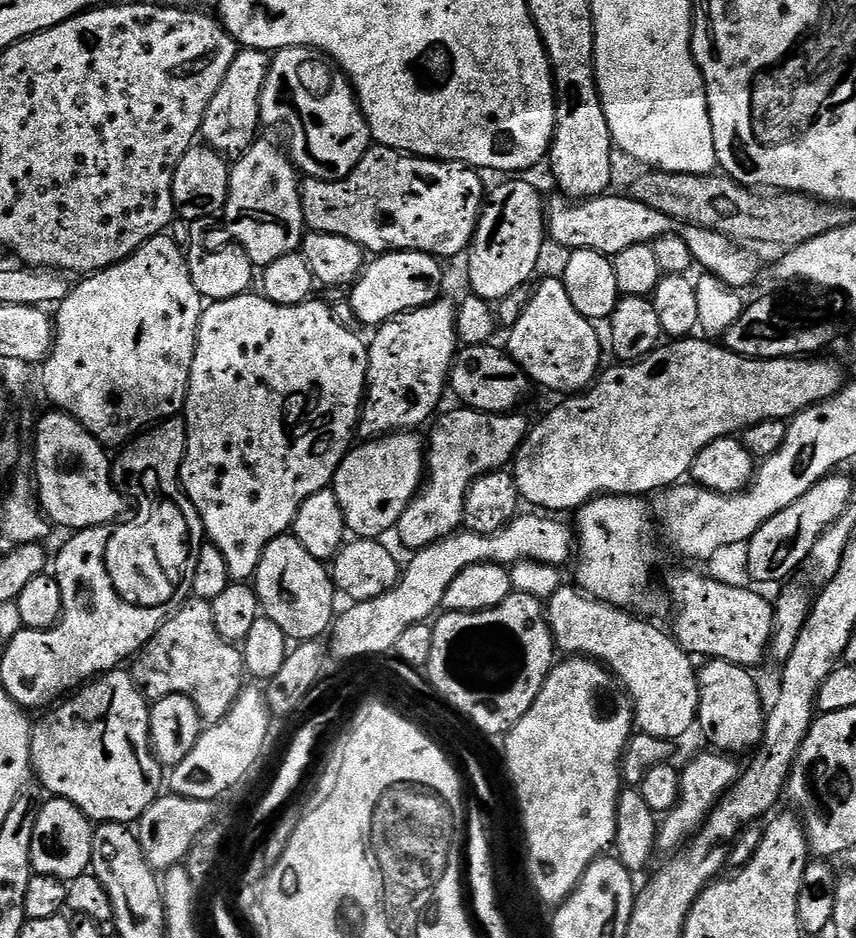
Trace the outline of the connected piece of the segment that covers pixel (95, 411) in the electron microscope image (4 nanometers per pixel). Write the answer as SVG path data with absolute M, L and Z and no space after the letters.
M161 234L150 238L138 251L130 254L122 262L111 264L100 272L93 272L85 275L80 285L69 291L67 298L60 301L54 312L54 323L56 325L56 343L52 345L50 354L44 359L39 369L40 380L44 383L44 392L53 409L66 412L73 416L83 428L88 429L89 434L100 444L111 446L120 444L124 446L129 443L137 434L151 429L153 426L176 417L179 417L184 410L184 403L188 397L190 386L190 366L194 362L194 350L196 349L196 335L200 319L204 313L206 304L195 289L191 281L191 270L188 269L188 257L185 249L175 244L168 237L168 234Z

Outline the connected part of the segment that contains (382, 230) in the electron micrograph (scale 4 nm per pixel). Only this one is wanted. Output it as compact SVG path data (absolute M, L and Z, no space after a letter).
M379 146L369 147L368 153L360 159L358 166L346 178L341 180L313 180L305 179L300 186L300 201L302 202L302 214L305 225L313 232L325 232L326 234L338 234L338 238L350 238L359 248L372 254L382 252L425 252L437 258L444 256L456 256L467 253L469 244L472 243L472 235L476 233L476 224L480 220L481 211L486 203L486 188L480 181L481 173L469 164L460 164L456 160L425 160L423 156L409 156L407 152L396 152L393 148Z

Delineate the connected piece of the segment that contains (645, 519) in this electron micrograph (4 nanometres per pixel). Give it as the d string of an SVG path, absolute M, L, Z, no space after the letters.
M598 496L579 508L575 516L574 540L578 545L575 583L595 600L616 608L632 610L650 603L648 587L652 584L656 548L652 545L654 512L649 501L639 496Z

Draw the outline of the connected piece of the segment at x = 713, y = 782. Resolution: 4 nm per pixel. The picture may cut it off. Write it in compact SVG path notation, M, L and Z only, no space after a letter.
M721 752L709 753L698 755L687 764L685 769L681 769L679 800L671 811L665 813L663 822L660 824L657 836L657 849L659 851L677 851L688 840L692 839L700 831L706 817L716 807L717 801L732 787L733 782L737 780L740 766L737 766L733 761L735 759L731 755Z

